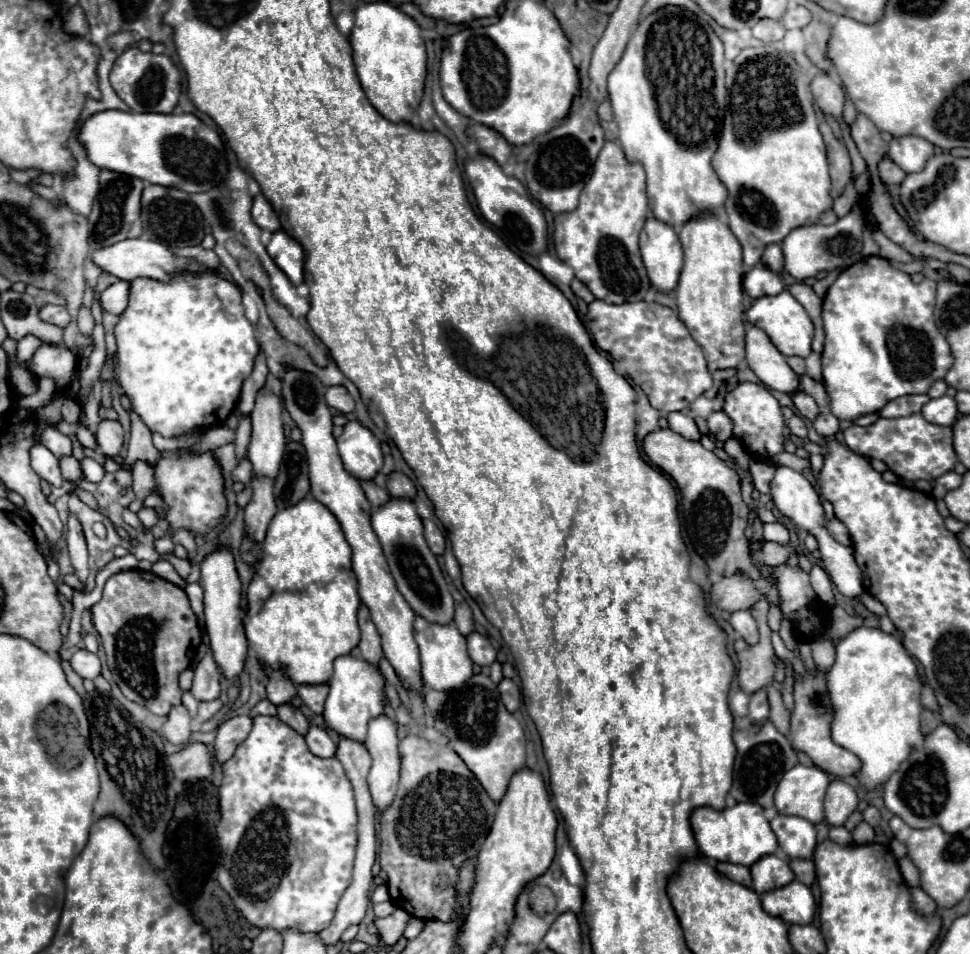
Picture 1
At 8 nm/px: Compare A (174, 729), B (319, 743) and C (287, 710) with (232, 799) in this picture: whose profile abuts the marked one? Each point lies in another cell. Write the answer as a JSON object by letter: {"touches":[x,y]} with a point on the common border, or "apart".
{"A":"apart","B":{"touches":[314,753]},"C":{"touches":[289,726]}}

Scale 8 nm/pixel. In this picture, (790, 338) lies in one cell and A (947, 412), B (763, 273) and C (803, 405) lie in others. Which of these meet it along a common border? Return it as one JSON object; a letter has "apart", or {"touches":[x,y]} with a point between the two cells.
{"A":"apart","B":{"touches":[768,295]},"C":"apart"}

